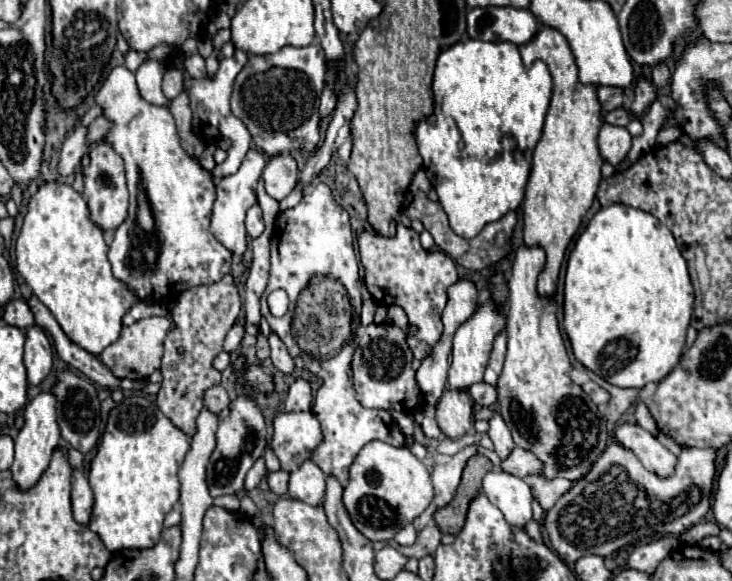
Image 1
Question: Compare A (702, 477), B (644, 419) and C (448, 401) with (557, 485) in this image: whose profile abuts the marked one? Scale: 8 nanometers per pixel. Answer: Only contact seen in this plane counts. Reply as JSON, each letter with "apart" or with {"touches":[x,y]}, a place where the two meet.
{"A":{"touches":[558,497]},"B":"apart","C":"apart"}

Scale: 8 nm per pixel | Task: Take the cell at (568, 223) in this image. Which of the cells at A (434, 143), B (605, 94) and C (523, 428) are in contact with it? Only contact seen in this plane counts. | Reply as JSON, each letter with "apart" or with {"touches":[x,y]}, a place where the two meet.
{"A":{"touches":[545,115]},"B":{"touches":[598,101]},"C":{"touches":[540,271]}}

